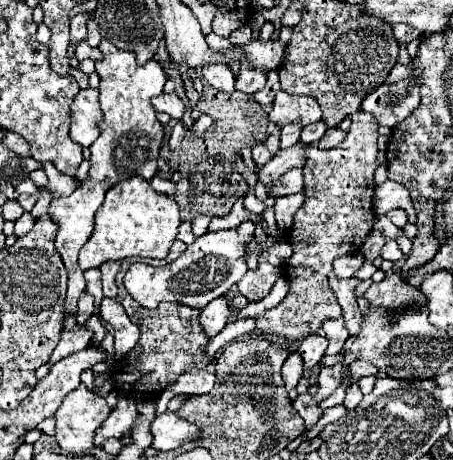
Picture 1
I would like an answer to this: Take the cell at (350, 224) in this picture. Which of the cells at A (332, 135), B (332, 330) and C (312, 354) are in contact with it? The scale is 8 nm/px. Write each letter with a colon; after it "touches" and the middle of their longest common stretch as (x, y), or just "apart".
A: touches (334, 146)
B: touches (330, 318)
C: touches (305, 337)

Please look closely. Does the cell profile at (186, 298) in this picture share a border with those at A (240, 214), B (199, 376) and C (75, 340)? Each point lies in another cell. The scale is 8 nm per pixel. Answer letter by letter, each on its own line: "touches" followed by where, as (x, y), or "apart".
A: touches (234, 227)
B: apart
C: apart

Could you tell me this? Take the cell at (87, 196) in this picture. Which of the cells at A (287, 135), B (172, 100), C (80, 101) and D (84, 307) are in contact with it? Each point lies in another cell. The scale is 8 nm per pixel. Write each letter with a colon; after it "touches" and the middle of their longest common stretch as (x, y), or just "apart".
A: apart
B: touches (151, 103)
C: touches (100, 120)
D: touches (77, 302)

